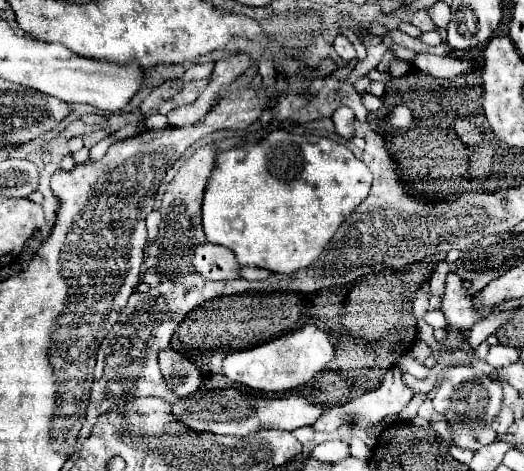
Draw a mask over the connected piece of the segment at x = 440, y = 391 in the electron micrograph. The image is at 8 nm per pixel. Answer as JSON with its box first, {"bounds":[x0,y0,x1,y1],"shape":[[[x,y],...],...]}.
{"bounds":[432,365,504,453],"shape":[[[456,365],[456,367],[446,369],[444,379],[434,393],[432,403],[434,403],[434,409],[448,419],[452,433],[462,433],[462,435],[454,435],[452,443],[456,447],[470,449],[472,453],[476,453],[480,447],[490,445],[498,439],[496,431],[490,425],[502,409],[502,395],[504,393],[502,393],[502,385],[498,379],[484,375],[476,371],[474,367]]]}

